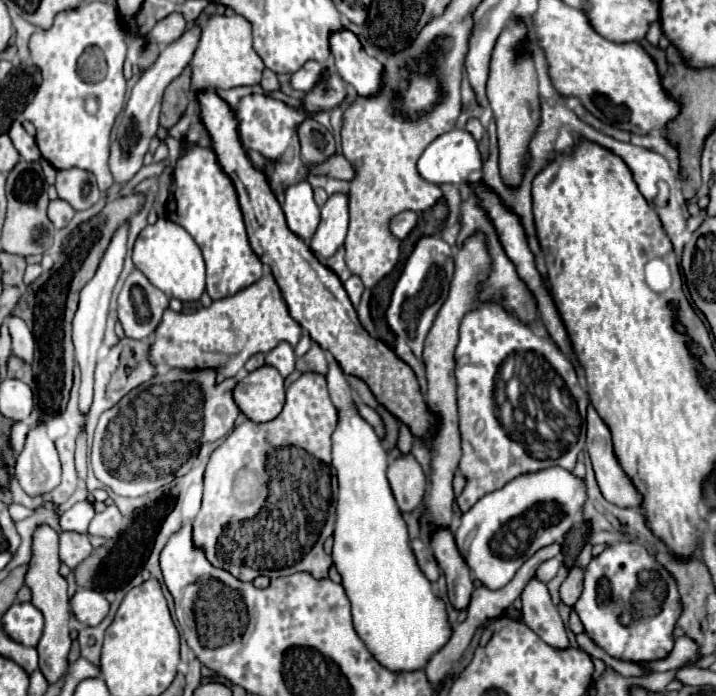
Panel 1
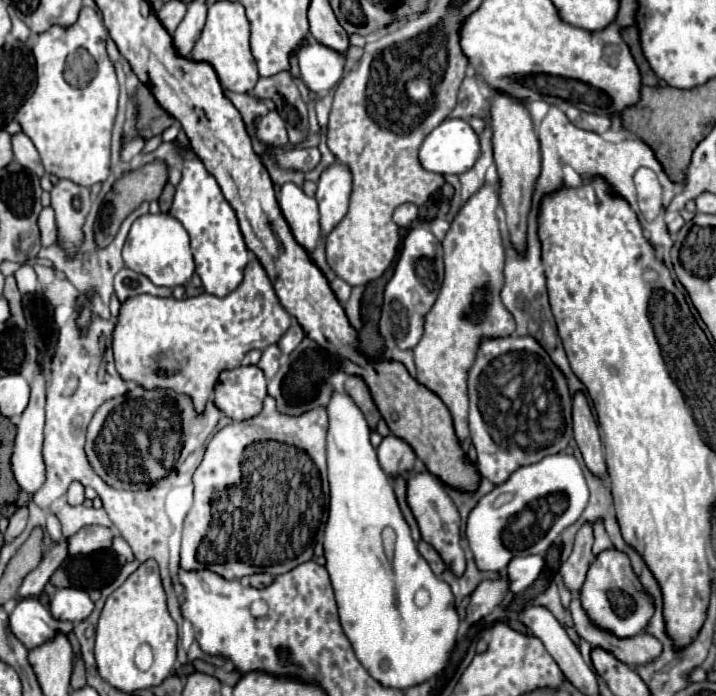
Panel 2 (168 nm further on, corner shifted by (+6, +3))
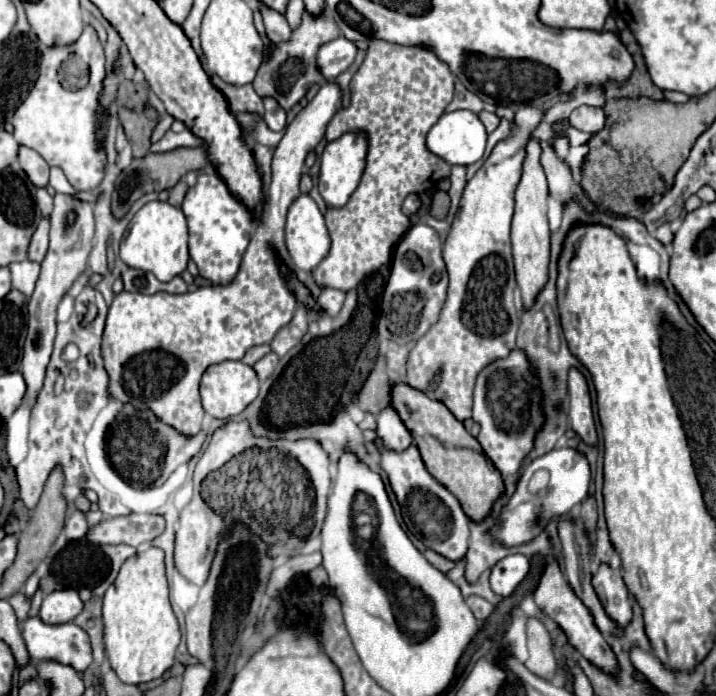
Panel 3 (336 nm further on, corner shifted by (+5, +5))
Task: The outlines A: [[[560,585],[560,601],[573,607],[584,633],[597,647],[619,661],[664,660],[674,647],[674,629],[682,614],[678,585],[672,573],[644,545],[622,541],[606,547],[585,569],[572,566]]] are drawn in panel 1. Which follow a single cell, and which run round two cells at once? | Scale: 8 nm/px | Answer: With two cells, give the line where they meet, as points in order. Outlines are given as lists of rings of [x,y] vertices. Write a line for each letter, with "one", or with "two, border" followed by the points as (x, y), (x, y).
A: two, border (583, 570), (581, 592), (573, 606)

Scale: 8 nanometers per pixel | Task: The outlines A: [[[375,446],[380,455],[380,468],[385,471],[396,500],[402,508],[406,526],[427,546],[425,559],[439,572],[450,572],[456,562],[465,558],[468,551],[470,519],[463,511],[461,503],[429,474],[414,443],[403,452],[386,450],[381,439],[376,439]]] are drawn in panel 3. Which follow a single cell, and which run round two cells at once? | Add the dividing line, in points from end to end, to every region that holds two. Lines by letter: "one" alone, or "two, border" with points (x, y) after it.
A: two, border (426, 548), (430, 547), (455, 562)

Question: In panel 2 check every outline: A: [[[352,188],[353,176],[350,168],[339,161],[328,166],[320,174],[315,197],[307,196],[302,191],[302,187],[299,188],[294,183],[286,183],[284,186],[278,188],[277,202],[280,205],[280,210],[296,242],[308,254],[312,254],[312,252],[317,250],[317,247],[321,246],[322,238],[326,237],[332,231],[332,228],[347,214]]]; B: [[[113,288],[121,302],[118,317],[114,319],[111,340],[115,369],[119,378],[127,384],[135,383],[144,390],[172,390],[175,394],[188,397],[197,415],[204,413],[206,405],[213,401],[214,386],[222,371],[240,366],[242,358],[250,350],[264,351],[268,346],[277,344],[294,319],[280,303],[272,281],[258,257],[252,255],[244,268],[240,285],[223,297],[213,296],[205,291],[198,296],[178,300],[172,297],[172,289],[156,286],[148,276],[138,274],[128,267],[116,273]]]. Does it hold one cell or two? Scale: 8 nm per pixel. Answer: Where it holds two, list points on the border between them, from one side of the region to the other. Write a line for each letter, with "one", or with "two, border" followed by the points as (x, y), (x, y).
A: two, border (315, 197), (314, 199), (318, 207), (319, 226), (323, 237)
B: two, border (171, 297), (139, 293), (131, 295), (121, 302)

